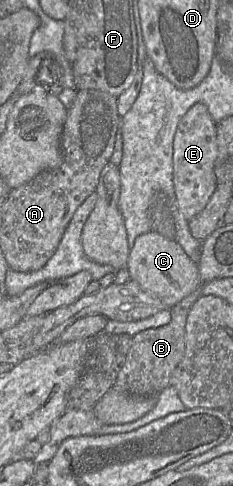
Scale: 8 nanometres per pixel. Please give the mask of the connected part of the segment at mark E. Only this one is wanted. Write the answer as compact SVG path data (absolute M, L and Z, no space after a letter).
M203 103L194 104L179 121L173 139L173 184L176 209L189 221L201 212L217 187L214 163L217 157L216 122Z

